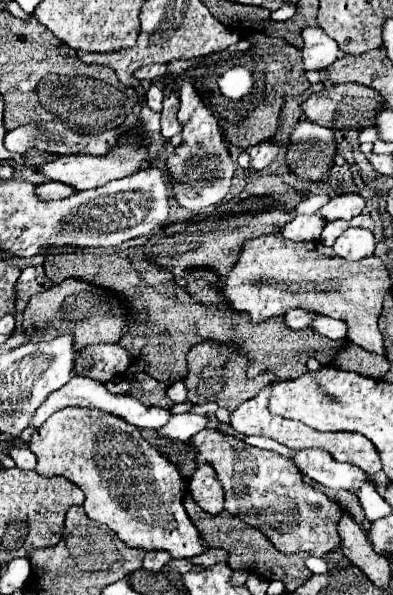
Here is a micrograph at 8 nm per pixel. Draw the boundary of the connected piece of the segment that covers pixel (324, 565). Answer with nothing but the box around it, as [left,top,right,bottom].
[305,557,329,573]

